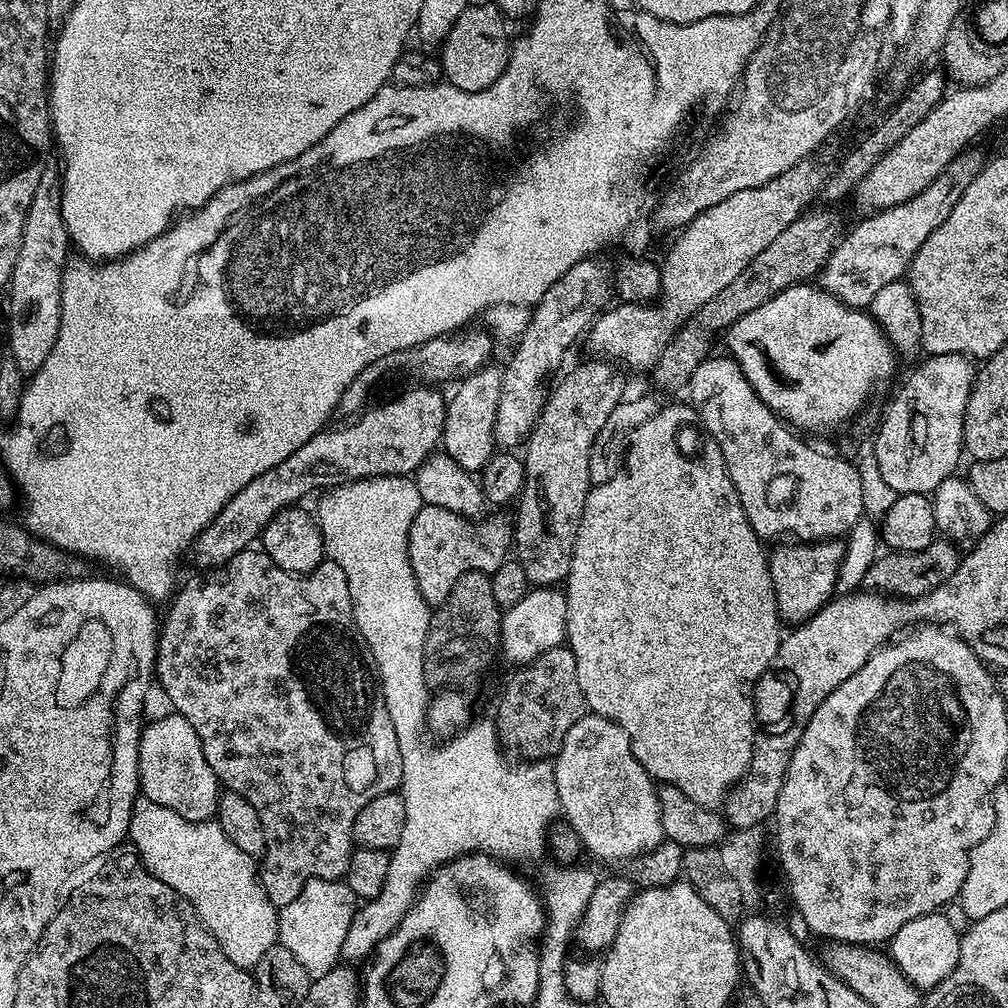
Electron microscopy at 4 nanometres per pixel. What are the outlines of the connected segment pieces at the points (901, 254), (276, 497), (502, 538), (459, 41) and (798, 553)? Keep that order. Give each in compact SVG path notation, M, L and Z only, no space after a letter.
M965 150L955 156L946 170L942 170L942 174L938 174L938 178L934 178L934 182L926 186L926 190L922 190L905 204L865 215L861 224L854 225L849 232L847 229L818 273L819 287L837 296L843 304L864 310L871 305L874 294L878 294L882 286L901 279L912 267L912 259L914 254L918 254L922 242L926 242L926 238L930 238L930 234L938 230L938 226L942 226L946 218L950 218L950 210L954 210L966 186L974 182L974 178L984 167L985 157L972 151Z
M412 387L416 388L381 408L369 407L341 428L325 427L310 442L298 446L290 458L242 486L210 526L202 529L190 549L191 555L196 555L204 570L215 570L245 551L251 545L248 543L263 533L274 514L299 505L303 501L300 499L315 488L327 490L350 480L365 480L367 476L412 476L441 447L447 408L445 393L440 393L443 391L439 387Z
M429 504L421 507L418 514L415 515L408 535L408 557L410 558L410 566L414 570L418 590L428 605L441 604L446 598L446 594L450 594L454 582L458 582L458 578L462 578L462 574L467 572L491 574L494 570L498 570L498 566L502 566L502 562L510 552L510 528L509 525L507 528L500 520L488 519L484 518L473 523L471 519L461 516L459 512L451 512L448 509Z
M494 2L470 4L451 27L441 43L440 70L445 81L456 89L476 93L488 89L501 77L508 66L510 35L506 32L506 18Z
M824 538L819 542L792 542L781 548L771 549L768 569L776 595L776 612L781 621L795 626L809 620L818 609L833 597L836 590L836 577L845 545L836 538Z

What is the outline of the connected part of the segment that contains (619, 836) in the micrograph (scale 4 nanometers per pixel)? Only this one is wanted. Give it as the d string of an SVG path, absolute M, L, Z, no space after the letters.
M586 712L567 731L553 768L561 811L586 852L600 860L626 862L663 843L657 785L634 758L629 736L616 723Z

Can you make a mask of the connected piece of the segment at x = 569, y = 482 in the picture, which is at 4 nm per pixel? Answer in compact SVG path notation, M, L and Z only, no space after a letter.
M588 358L585 364L577 366L560 380L556 389L547 393L544 408L533 426L526 441L528 453L523 453L524 489L520 491L520 499L516 512L516 528L514 524L514 550L517 559L523 563L529 585L535 587L551 587L565 581L568 577L569 563L572 560L572 547L578 534L578 526L582 518L582 510L586 506L586 498L593 487L590 478L590 450L594 446L594 438L598 438L598 430L606 426L606 418L614 411L621 400L625 399L625 373L613 361L603 358Z

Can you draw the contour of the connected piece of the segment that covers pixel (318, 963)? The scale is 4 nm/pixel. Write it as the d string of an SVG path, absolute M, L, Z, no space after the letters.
M343 879L306 882L298 898L294 898L290 906L279 909L278 943L286 946L286 950L290 950L290 954L302 962L302 970L306 970L310 978L326 974L341 963L342 942L346 942L346 930L350 930L357 907L356 895Z

